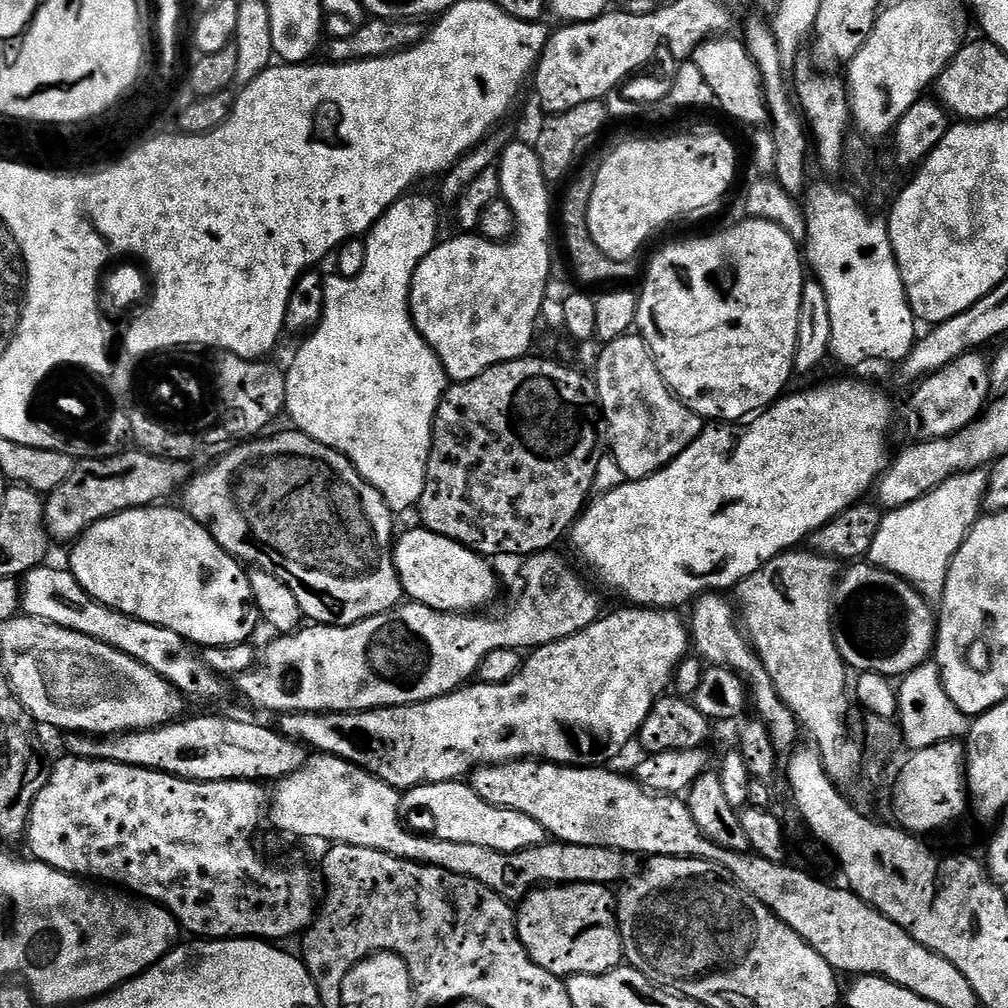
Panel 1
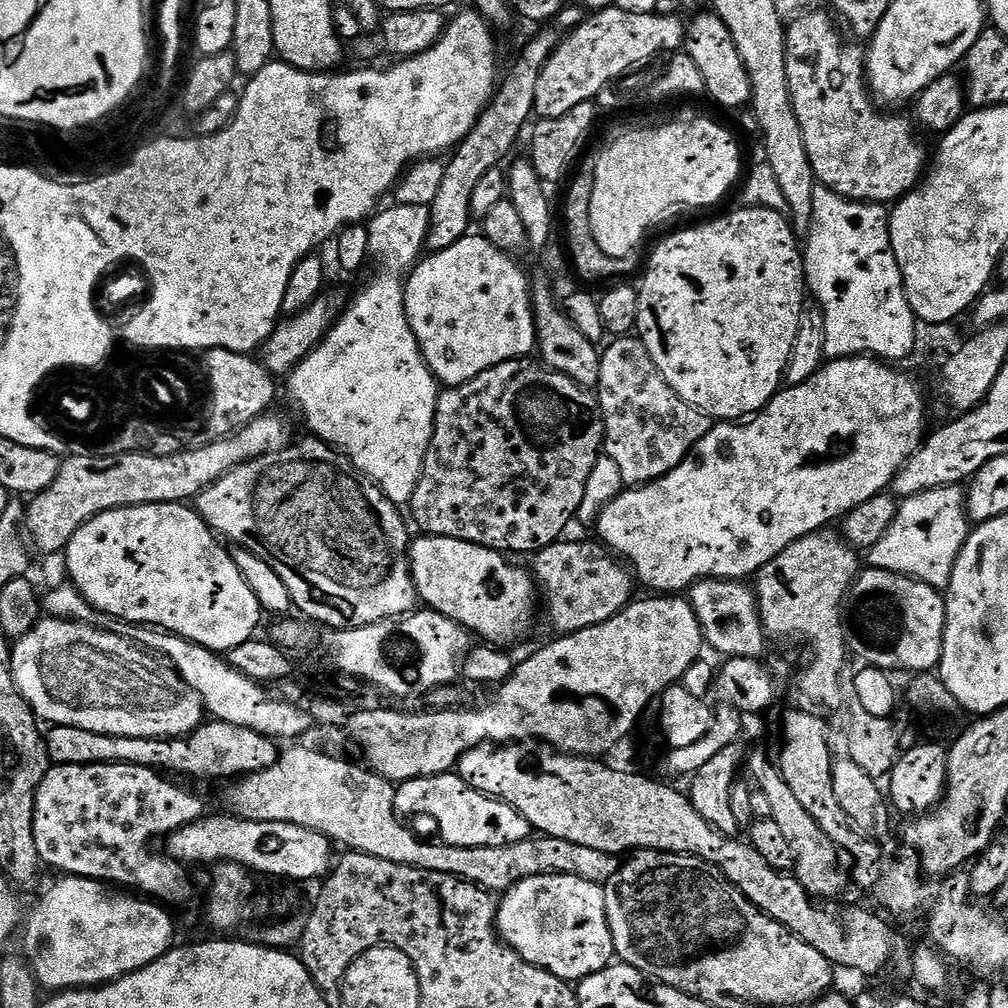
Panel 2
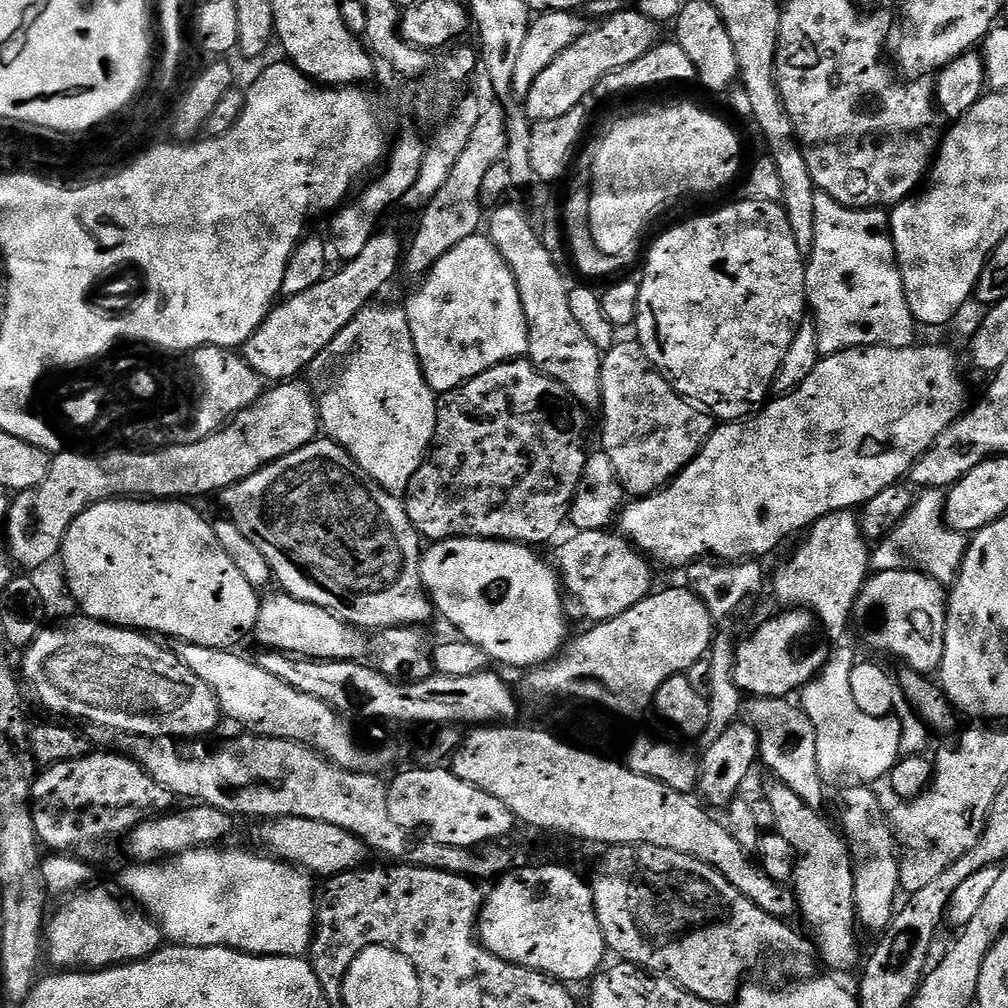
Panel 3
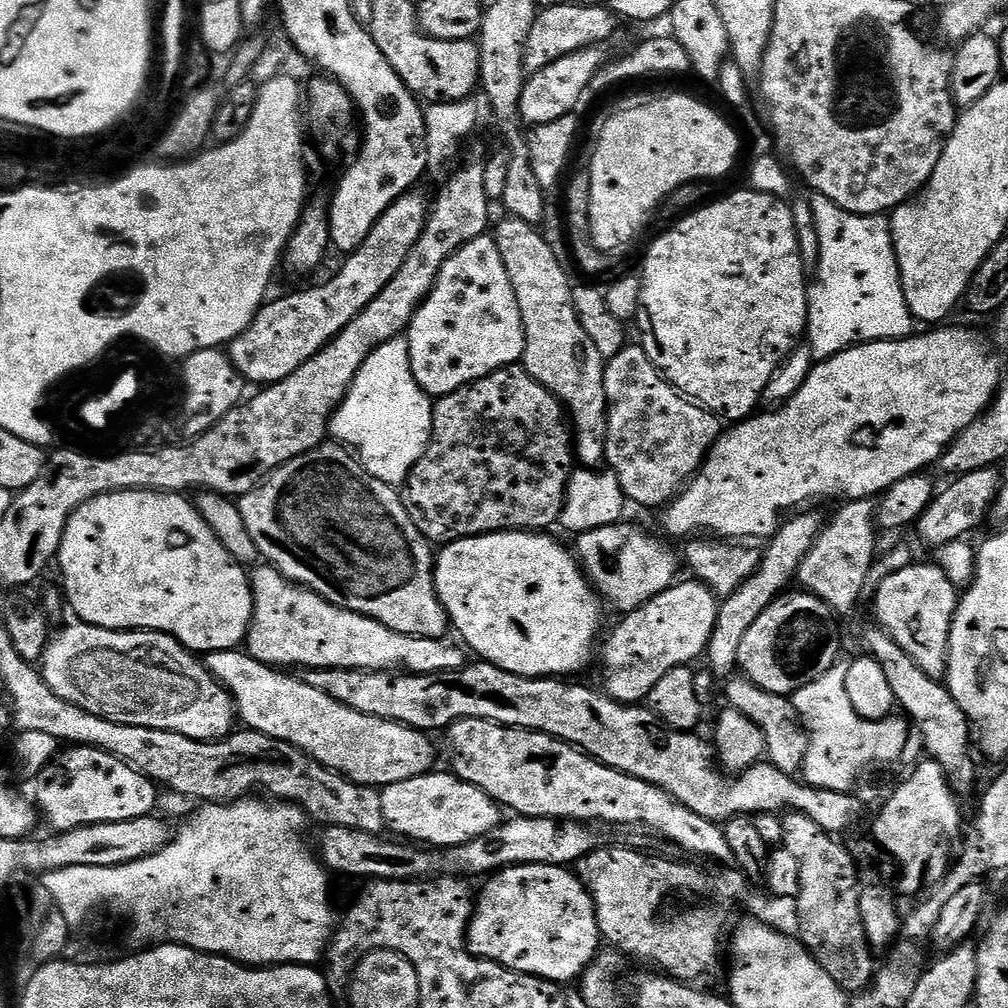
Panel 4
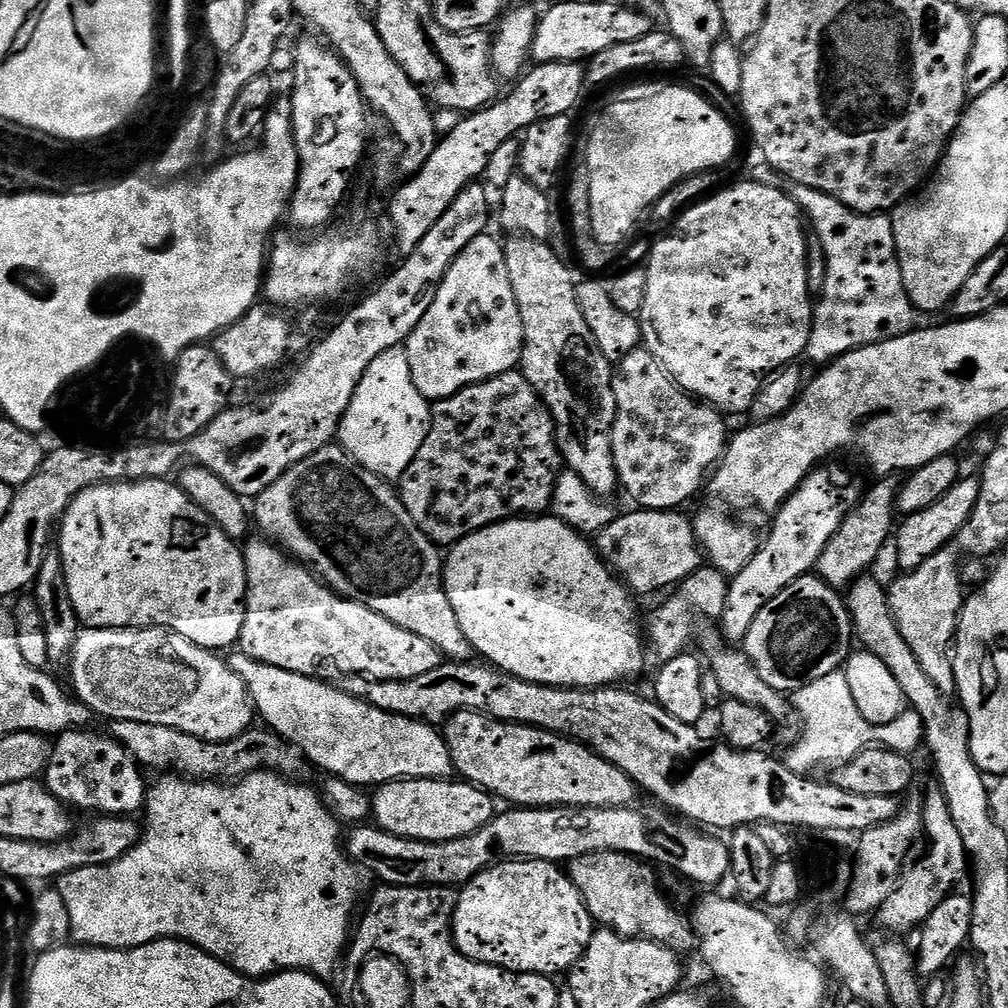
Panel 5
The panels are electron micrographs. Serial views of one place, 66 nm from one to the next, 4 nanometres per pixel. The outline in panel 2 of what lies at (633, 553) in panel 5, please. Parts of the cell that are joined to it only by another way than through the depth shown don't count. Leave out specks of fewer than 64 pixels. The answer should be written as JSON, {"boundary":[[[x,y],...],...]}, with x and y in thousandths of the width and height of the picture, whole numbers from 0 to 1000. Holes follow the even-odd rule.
{"boundary":[[[560,534],[531,549],[529,556],[532,557],[526,567],[538,592],[539,606],[540,603],[544,606],[549,628],[563,629],[588,623],[628,598],[628,568],[594,538],[586,540],[583,536]]]}

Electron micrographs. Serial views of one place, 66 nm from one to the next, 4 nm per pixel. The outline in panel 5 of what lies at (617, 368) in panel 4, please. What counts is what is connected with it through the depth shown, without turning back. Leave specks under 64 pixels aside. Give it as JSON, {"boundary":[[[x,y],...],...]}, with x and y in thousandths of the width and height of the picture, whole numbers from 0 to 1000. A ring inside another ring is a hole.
{"boundary":[[[638,343],[610,362],[607,382],[611,400],[607,449],[614,483],[623,487],[628,501],[658,508],[678,505],[718,452],[724,436],[719,414],[673,384]]]}

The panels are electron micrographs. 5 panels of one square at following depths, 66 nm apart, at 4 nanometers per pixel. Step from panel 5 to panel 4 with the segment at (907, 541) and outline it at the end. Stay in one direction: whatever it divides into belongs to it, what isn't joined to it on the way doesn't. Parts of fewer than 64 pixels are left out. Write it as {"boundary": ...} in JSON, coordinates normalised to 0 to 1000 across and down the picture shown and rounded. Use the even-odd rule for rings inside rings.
{"boundary":[[[987,463],[971,464],[965,468],[955,468],[947,473],[938,484],[934,483],[925,494],[919,507],[913,512],[911,525],[917,536],[926,542],[941,540],[947,536],[957,535],[972,519],[981,515],[984,500],[992,488],[993,469]]]}

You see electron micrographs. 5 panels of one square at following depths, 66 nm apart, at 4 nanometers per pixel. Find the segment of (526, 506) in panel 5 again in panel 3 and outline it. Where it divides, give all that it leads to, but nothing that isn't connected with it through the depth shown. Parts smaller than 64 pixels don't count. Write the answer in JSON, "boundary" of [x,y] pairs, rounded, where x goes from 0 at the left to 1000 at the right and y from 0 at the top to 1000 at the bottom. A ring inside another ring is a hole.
{"boundary":[[[524,355],[504,357],[500,361],[495,361],[478,371],[474,371],[474,375],[439,390],[433,398],[433,430],[429,436],[429,443],[421,454],[420,462],[411,470],[411,474],[399,496],[407,518],[413,523],[418,533],[425,538],[438,536],[504,536],[507,540],[537,542],[536,540],[546,539],[545,541],[547,541],[557,531],[557,529],[555,530],[556,523],[562,520],[563,516],[563,507],[567,501],[567,495],[573,486],[577,466],[581,462],[585,451],[582,412],[584,413],[584,410],[579,402],[568,395],[565,387],[562,387],[562,383],[558,383],[558,379],[554,379],[543,373],[541,369],[537,369]]]}

